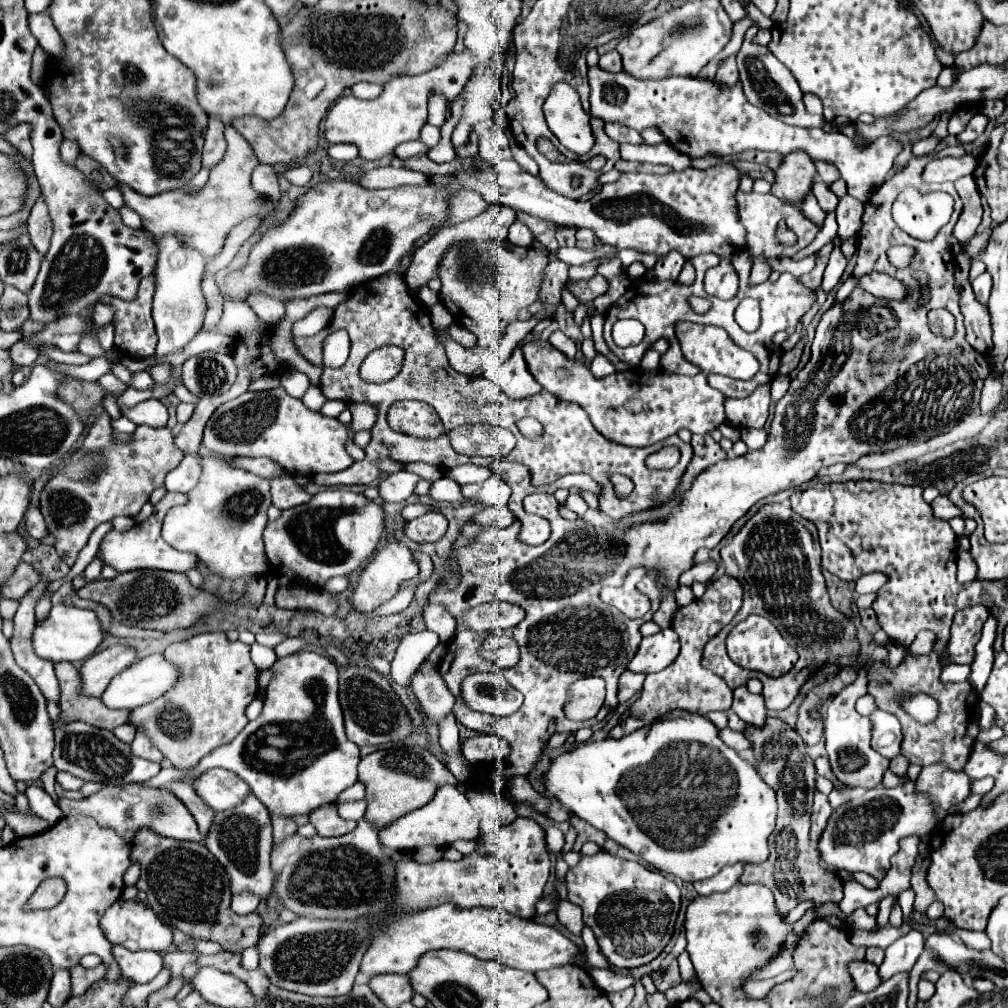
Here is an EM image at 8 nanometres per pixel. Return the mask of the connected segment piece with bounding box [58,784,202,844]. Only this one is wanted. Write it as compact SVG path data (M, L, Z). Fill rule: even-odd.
M128 784L128 786L104 786L102 790L94 792L92 796L84 800L66 800L62 798L58 802L64 816L80 814L80 816L92 816L100 826L112 828L120 838L124 838L128 844L132 844L136 832L140 828L148 828L160 836L174 838L174 840L190 840L190 842L202 842L202 836L198 832L198 826L190 814L190 810L166 788L150 788L142 784Z

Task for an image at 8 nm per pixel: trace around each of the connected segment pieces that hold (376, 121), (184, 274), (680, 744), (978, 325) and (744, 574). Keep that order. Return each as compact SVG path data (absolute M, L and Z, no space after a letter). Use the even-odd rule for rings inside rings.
M466 48L462 52L450 52L436 68L424 74L392 78L388 84L384 84L382 94L374 100L358 100L354 96L342 96L326 116L324 134L330 144L338 142L356 144L360 156L366 160L392 156L398 144L418 140L420 128L428 120L428 96L432 92L438 92L448 102L452 102L462 92L472 70L474 70L474 54Z
M168 236L168 240L162 240L158 244L160 244L160 260L156 268L156 292L152 306L152 318L158 334L158 348L154 356L164 356L174 350L180 350L202 328L204 296L200 284L202 284L202 272L206 260L200 258L196 250L184 248L180 238Z
M676 710L656 720L648 734L646 728L640 728L620 740L606 738L600 742L584 742L550 764L546 772L546 786L552 796L578 818L606 832L612 840L644 858L660 872L678 876L686 882L706 880L718 874L724 866L736 862L760 864L770 854L768 836L776 822L776 792L772 792L772 788L758 776L750 762L740 758L736 750L728 748L718 738L718 728L702 714ZM722 802L730 802L730 806L724 810ZM702 818L716 818L710 834L706 834ZM672 820L682 824L676 824L676 830L672 830ZM666 844L700 846L674 850L666 848Z
M960 252L956 256L956 288L960 296L960 310L966 324L966 340L984 354L990 354L992 350L992 326L990 326L990 312L986 304L980 304L972 292L968 272L970 272L970 256L966 252Z
M782 504L762 506L734 536L734 542L720 548L720 558L724 562L726 574L736 578L744 588L744 604L736 618L706 644L704 666L722 676L732 690L740 684L746 684L748 678L740 678L740 666L728 658L724 640L730 628L750 614L766 616L774 626L778 626L780 634L790 640L800 654L792 672L780 678L768 678L760 674L758 680L764 684L762 696L766 708L770 710L782 710L790 706L808 676L816 668L822 668L826 662L848 666L854 662L852 652L856 652L856 644L852 644L852 622L834 610L828 600L826 582L821 572L821 553L815 525L799 518Z

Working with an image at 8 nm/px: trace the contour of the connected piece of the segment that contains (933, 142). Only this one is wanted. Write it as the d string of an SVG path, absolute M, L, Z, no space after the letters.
M929 136L913 144L912 153L915 156L923 156L926 154L930 154L935 150L938 144L939 144L938 138L934 136Z

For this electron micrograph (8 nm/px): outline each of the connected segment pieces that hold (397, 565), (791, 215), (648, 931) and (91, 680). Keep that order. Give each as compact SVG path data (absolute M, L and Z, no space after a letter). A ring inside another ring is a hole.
M390 540L378 548L378 552L372 556L372 562L360 574L360 580L352 594L352 604L356 610L376 610L378 606L394 598L404 580L412 580L416 576L418 576L418 562L414 560L412 552L400 540Z
M738 190L736 192L736 202L738 202L738 218L740 218L740 222L742 222L744 230L746 230L746 252L750 256L764 256L764 258L770 258L770 256L794 256L796 252L804 250L816 238L816 234L820 230L796 206L780 202L778 198L774 198L770 194L756 194L756 192L744 194L742 190ZM780 220L784 220L786 226L796 232L798 244L784 246L784 244L776 242L774 234L776 234L776 226L778 226Z
M602 850L594 856L582 856L578 866L568 870L566 886L568 900L582 908L584 924L594 930L600 950L612 966L620 970L644 966L670 942L680 910L680 888L664 874Z
M114 644L102 652L90 656L80 672L82 672L82 688L86 696L102 696L112 678L126 670L136 660L136 650L124 644Z

